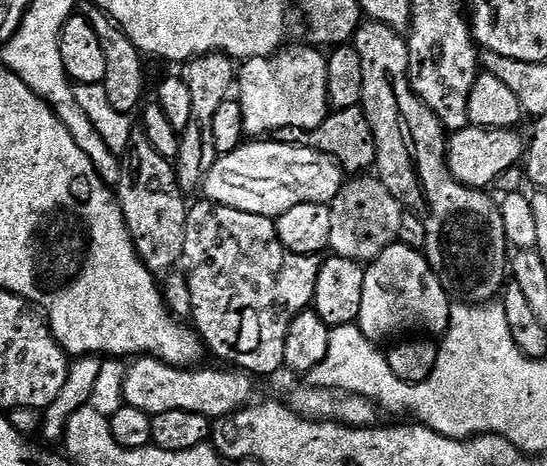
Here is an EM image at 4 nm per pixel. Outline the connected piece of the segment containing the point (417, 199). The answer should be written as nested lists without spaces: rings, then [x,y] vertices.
[[[366,19],[358,26],[352,44],[360,55],[360,63],[364,63],[366,68],[361,108],[366,110],[366,118],[376,139],[378,180],[384,183],[384,187],[388,187],[388,191],[394,190],[394,181],[398,181],[398,165],[402,165],[394,163],[394,155],[396,149],[406,149],[406,155],[410,155],[410,207],[426,222],[428,239],[424,256],[431,269],[442,280],[442,285],[451,298],[472,305],[493,302],[508,284],[508,242],[499,202],[493,201],[489,192],[473,189],[458,181],[450,170],[450,165],[446,162],[447,130],[442,128],[440,119],[436,119],[433,111],[414,94],[410,86],[410,47],[407,38],[399,30],[384,23]]]

